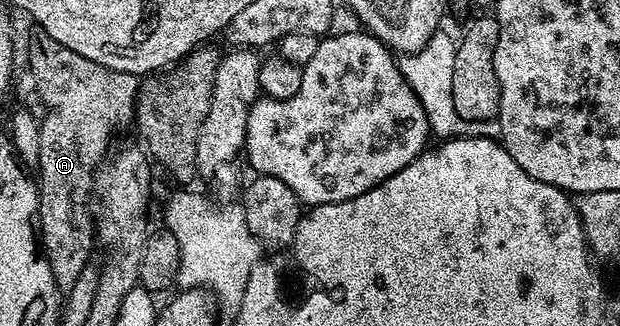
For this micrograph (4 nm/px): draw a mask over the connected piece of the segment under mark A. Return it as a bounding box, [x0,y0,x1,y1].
[28,33,141,293]

